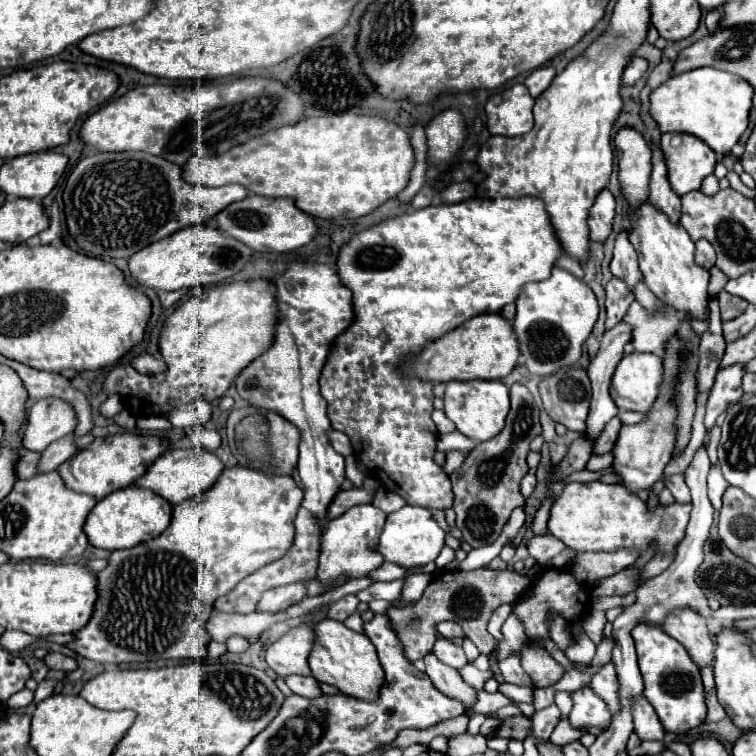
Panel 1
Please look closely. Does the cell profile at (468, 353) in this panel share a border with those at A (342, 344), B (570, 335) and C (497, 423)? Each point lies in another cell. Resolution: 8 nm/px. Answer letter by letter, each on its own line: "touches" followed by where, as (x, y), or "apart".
A: touches (450, 330)
B: touches (517, 340)
C: touches (475, 379)

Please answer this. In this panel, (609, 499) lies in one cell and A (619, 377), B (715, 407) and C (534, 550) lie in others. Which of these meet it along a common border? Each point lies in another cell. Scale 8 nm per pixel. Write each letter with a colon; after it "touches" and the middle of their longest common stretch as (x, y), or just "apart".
A: apart
B: apart
C: touches (558, 538)

